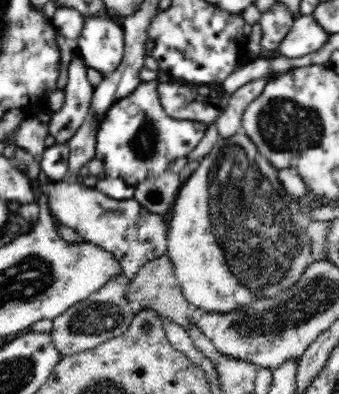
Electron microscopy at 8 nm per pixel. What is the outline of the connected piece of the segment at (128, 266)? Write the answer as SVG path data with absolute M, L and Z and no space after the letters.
M53 180L49 183L39 181L39 189L49 195L49 209L56 222L74 229L84 243L97 245L111 254L128 279L135 277L143 264L163 256L168 250L163 216L147 211L135 198L116 200L95 188Z

